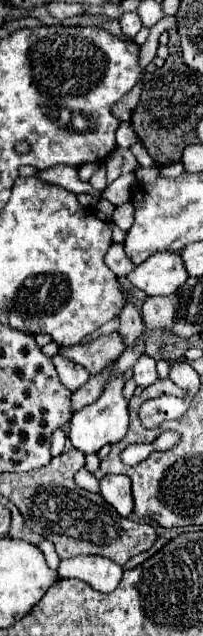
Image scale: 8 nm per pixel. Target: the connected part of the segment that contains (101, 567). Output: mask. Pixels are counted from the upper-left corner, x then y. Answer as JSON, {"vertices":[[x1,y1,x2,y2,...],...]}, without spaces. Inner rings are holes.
{"vertices":[[74,556,60,562,58,576,84,580,98,592,112,592,122,578,122,566,102,556]]}

